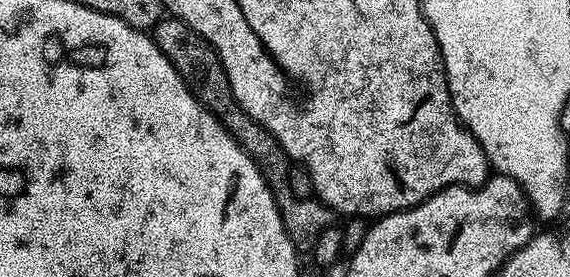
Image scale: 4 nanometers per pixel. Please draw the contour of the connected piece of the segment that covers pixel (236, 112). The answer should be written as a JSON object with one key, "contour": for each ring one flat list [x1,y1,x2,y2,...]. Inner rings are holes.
{"contour":[[172,16,162,17,161,21,153,27,151,37,157,46,171,60,175,72,187,83,189,90,203,105,217,117,223,124,223,128,237,141,247,152,247,156,259,168,263,180,269,185,269,191,277,202,277,207,283,220,283,228,287,236,292,240,298,251,312,251,315,240,319,240,328,226,334,225,335,214,320,198,300,198,291,192,289,183,289,167,291,160,286,156,284,148,259,124,243,112,239,100,231,92,231,84,227,80,227,72,221,63,221,57,213,46,203,36,199,36,183,20]]}

